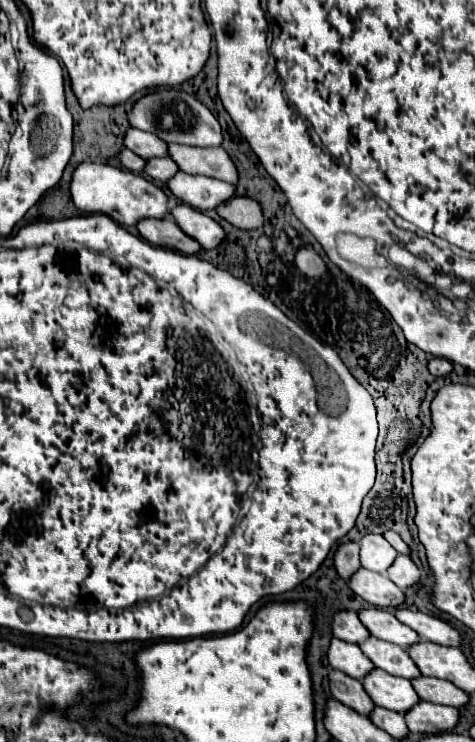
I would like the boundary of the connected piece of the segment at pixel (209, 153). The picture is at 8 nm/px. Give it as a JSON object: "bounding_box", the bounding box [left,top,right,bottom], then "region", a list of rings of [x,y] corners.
{"bounding_box":[167,145,237,183],"region":[[[167,145],[167,155],[177,163],[183,173],[237,183],[237,169],[223,147],[195,149],[187,145]]]}

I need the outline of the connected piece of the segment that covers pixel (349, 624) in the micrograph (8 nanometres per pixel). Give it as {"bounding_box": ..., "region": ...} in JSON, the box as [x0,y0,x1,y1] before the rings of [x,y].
{"bounding_box":[331,609,369,643],"region":[[[339,609],[333,615],[331,631],[333,631],[333,635],[337,639],[349,641],[349,643],[359,643],[359,641],[363,641],[363,637],[369,635],[365,625],[361,625],[357,613],[355,611],[347,611],[347,609]]]}

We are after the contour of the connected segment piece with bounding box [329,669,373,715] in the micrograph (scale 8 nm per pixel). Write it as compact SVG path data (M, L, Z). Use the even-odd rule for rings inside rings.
M329 669L329 691L343 705L355 709L361 715L367 715L373 709L371 697L367 697L361 681L345 675L343 671Z

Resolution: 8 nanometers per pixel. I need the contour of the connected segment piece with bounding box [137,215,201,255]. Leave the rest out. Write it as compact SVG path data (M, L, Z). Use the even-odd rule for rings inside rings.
M169 215L163 219L151 219L151 217L141 219L137 223L137 231L145 241L185 255L195 255L201 249L201 245L195 239L183 235L183 231L175 225L175 221Z

